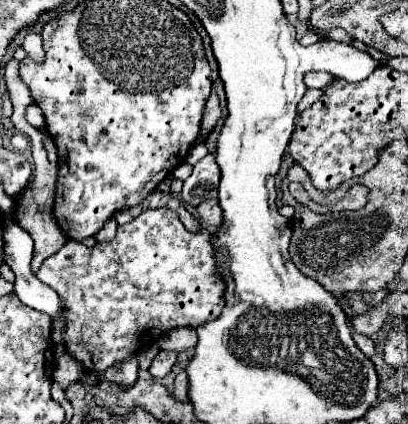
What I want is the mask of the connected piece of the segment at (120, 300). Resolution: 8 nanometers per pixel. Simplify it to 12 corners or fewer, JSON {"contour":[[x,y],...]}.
{"contour":[[145,210],[37,278],[101,372],[225,306],[207,228]]}

